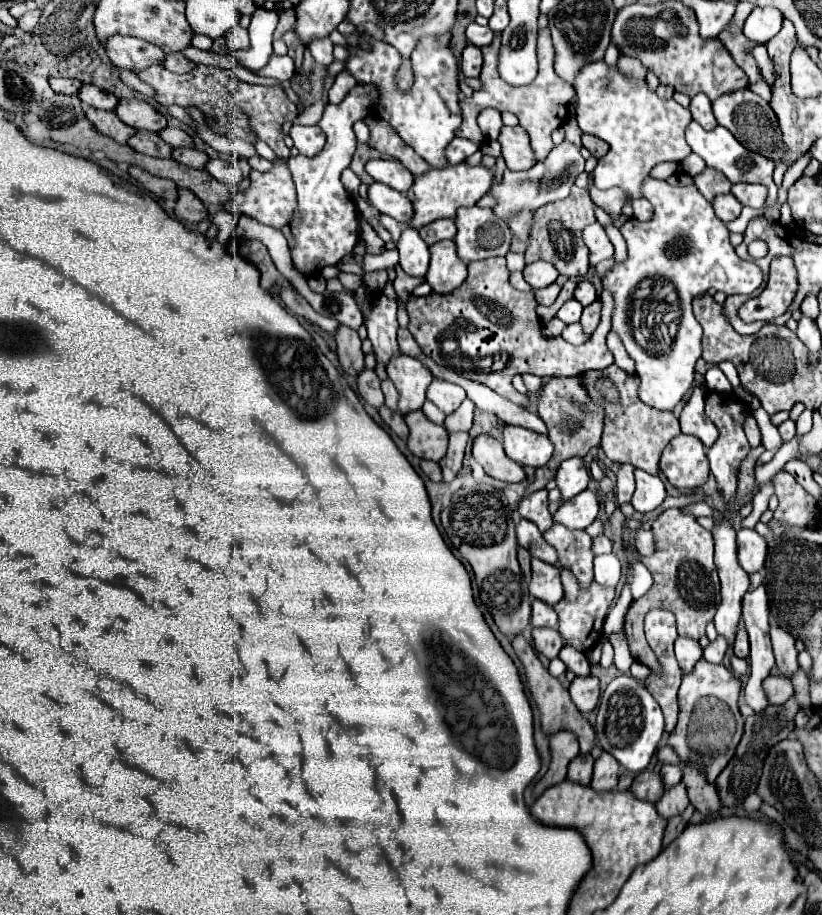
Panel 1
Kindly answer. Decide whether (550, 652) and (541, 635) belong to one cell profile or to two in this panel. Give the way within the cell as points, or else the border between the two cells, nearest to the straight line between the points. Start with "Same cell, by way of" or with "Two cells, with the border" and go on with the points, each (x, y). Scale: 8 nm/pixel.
Same cell, by way of (541, 645)

